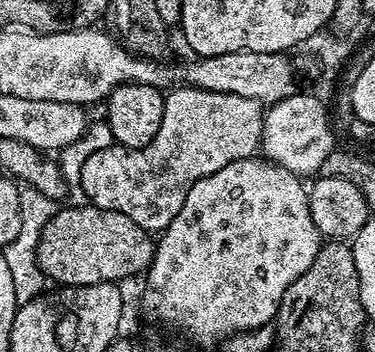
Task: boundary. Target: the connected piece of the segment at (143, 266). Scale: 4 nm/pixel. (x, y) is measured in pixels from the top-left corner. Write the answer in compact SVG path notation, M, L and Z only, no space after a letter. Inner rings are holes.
M61 206L42 229L37 247L37 265L41 273L60 287L119 284L120 279L128 279L131 275L143 276L156 252L153 236L134 225L126 213L83 206Z

